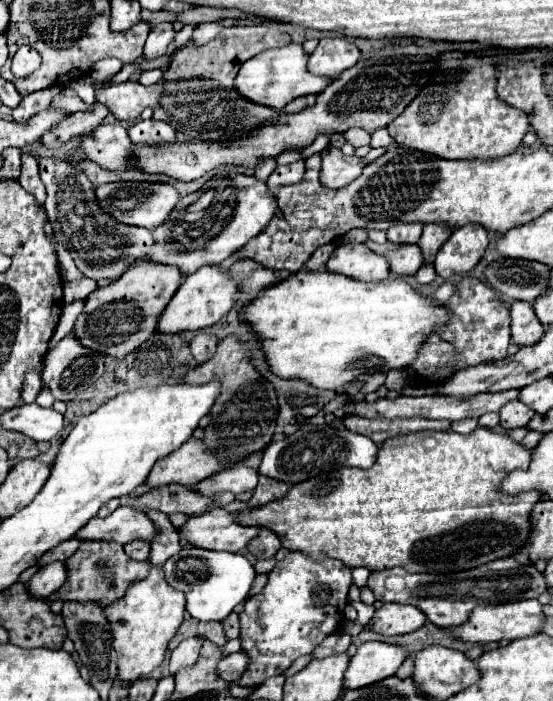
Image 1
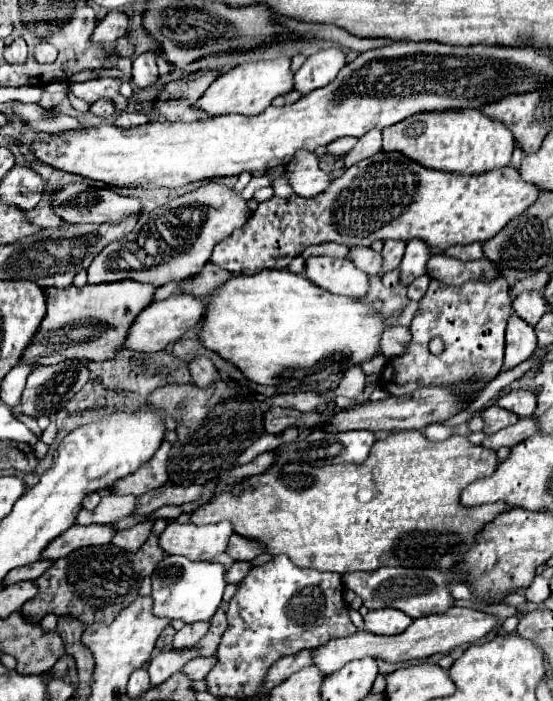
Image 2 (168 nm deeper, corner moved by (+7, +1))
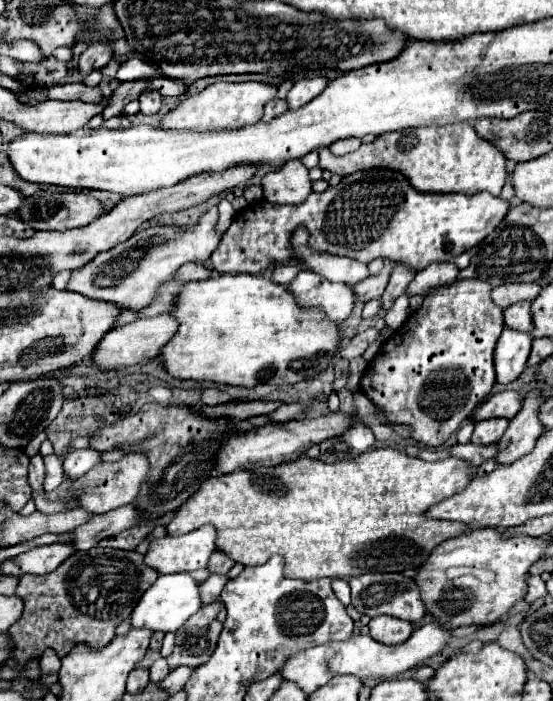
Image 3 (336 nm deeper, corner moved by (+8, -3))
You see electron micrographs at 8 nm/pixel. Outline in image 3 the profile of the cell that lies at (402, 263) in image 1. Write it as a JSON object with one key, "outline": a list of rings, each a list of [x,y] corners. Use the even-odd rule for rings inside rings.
{"outline":[[[298,229],[292,239],[298,259],[306,263],[306,269],[312,269],[312,271],[324,275],[328,281],[340,281],[340,283],[348,283],[348,285],[356,285],[368,277],[368,267],[364,263],[360,263],[356,259],[308,251],[306,239],[308,239],[308,233],[304,229]]]}

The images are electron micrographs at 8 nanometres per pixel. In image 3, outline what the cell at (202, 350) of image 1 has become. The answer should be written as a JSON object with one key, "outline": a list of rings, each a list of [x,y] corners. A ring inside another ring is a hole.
{"outline":[[[208,387],[208,389],[202,389],[202,397],[200,397],[200,399],[202,399],[204,405],[220,405],[220,403],[230,401],[230,395],[228,395],[226,391]]]}

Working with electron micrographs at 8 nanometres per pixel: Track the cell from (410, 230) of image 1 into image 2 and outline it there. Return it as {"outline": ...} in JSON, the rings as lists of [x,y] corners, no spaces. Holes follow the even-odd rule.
{"outline":[[[385,241],[383,251],[381,251],[383,269],[381,269],[379,277],[383,277],[385,273],[389,273],[389,271],[393,271],[393,269],[399,267],[399,263],[403,259],[403,251],[405,251],[405,243],[403,241]]]}

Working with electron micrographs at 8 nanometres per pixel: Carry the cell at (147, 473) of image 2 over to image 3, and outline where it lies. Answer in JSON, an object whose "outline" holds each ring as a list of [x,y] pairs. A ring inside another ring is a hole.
{"outline":[[[128,453],[116,463],[106,463],[104,467],[92,469],[88,475],[84,475],[84,479],[80,479],[72,485],[72,491],[76,491],[80,495],[78,505],[84,507],[86,511],[106,513],[116,507],[122,507],[124,503],[134,503],[140,493],[142,483],[148,481],[148,477],[150,477],[148,457],[142,453]]]}

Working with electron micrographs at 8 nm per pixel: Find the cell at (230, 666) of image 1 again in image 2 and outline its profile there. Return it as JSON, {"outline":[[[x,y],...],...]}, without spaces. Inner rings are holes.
{"outline":[[[195,657],[189,663],[183,665],[181,671],[185,671],[185,675],[189,675],[189,679],[203,679],[203,675],[207,675],[213,667],[215,657]]]}

